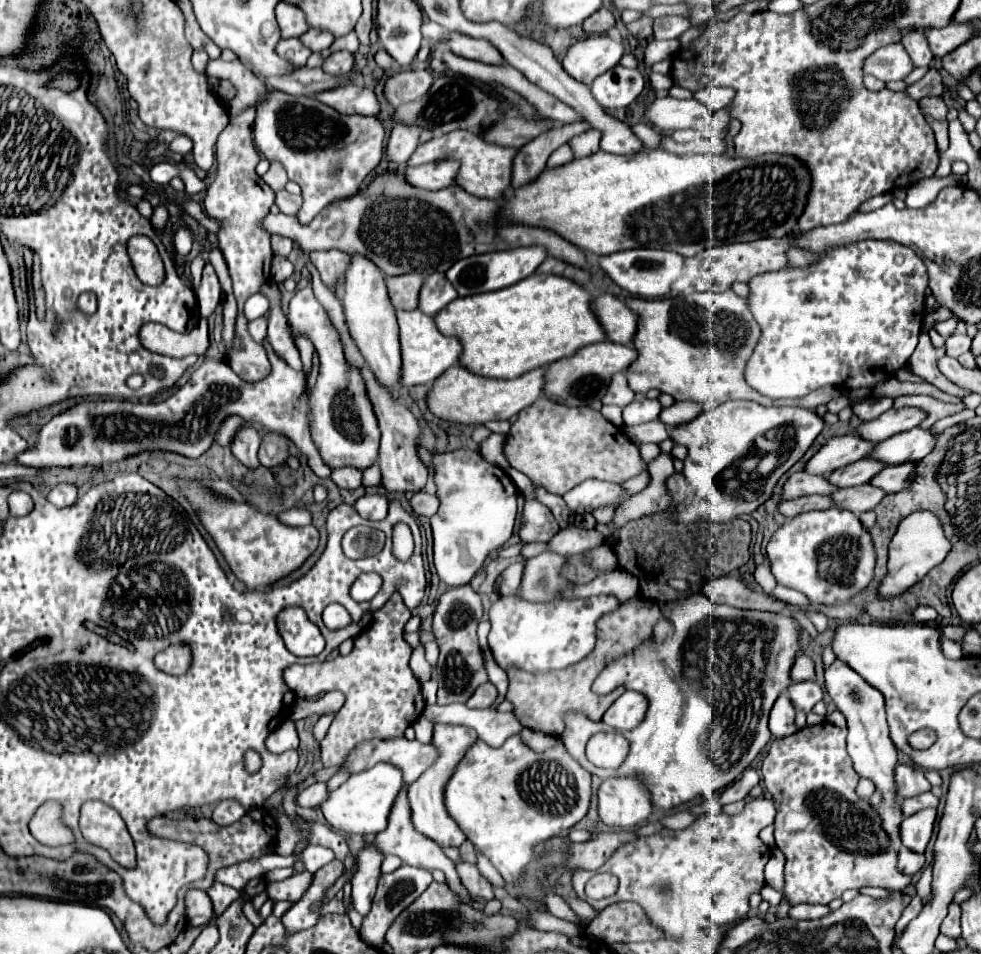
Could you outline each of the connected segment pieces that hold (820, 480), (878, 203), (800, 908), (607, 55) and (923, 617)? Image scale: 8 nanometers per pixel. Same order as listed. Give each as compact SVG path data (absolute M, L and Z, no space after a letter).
M807 471L793 473L787 483L783 485L783 499L795 499L803 495L831 495L839 487L833 485L825 475L811 475Z
M891 192L885 193L883 195L878 195L877 197L873 197L863 202L859 206L859 209L857 211L861 213L868 213L881 208L887 203L892 202L892 200L893 200L893 194Z
M793 905L789 909L791 919L821 919L829 913L827 905Z
M607 33L591 35L575 43L563 59L563 69L577 81L591 85L595 77L615 67L625 55L625 45Z
M917 607L913 617L919 621L919 623L929 623L929 621L935 621L937 619L937 613L931 609L931 607Z

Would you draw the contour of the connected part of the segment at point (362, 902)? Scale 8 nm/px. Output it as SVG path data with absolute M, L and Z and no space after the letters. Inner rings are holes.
M367 845L359 853L359 869L353 875L353 907L361 917L367 917L371 911L371 901L375 895L377 879L381 875L381 861L383 855L375 851L373 845Z

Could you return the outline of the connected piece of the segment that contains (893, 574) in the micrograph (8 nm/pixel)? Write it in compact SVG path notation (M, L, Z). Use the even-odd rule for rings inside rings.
M915 511L909 517L905 517L897 533L893 535L889 543L889 561L887 561L887 573L881 579L877 587L877 595L881 599L893 599L903 593L907 593L913 585L917 585L935 565L939 565L951 551L951 541L947 539L943 525L931 511Z

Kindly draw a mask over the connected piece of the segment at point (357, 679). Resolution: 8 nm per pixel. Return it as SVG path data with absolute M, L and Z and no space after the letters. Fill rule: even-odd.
M393 595L385 607L375 613L373 625L355 637L355 647L347 657L308 664L309 671L319 671L317 681L337 683L338 690L345 693L345 705L337 711L325 739L321 741L323 767L345 763L349 753L363 741L403 737L405 729L423 711L425 699L421 695L421 685L409 667L411 647L403 639L403 625L409 617L411 611L403 605L401 595Z

